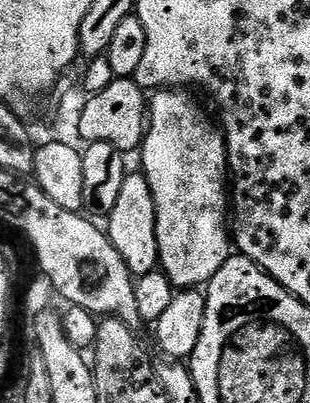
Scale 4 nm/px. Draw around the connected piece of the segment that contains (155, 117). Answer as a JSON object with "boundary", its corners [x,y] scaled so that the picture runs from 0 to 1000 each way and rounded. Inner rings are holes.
{"boundary":[[[516,221],[497,233],[484,238],[481,246],[481,293],[474,298],[474,320],[461,340],[461,362],[455,367],[455,387],[461,385],[461,414],[455,414],[455,429],[471,444],[481,449],[481,469],[494,479],[494,499],[500,501],[500,536],[506,538],[506,568],[500,576],[506,578],[506,608],[513,610],[513,650],[519,655],[519,670],[532,675],[532,680],[545,687],[545,697],[555,707],[565,710],[571,717],[642,717],[652,715],[658,707],[677,702],[681,692],[700,677],[700,667],[713,667],[713,658],[726,658],[726,648],[742,643],[752,630],[752,593],[748,586],[739,581],[739,444],[735,437],[726,432],[732,424],[732,355],[719,347],[719,328],[710,323],[703,313],[687,303],[681,308],[681,295],[674,288],[665,285],[661,278],[652,275],[648,268],[639,266],[635,258],[626,256],[623,248],[613,246],[606,228],[590,221]]]}

